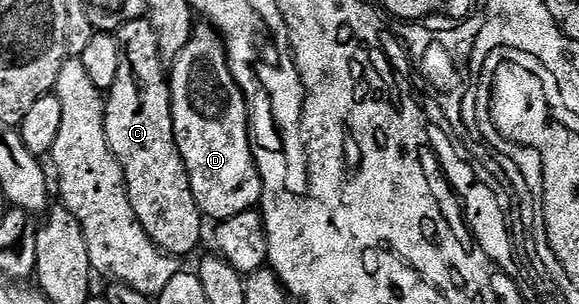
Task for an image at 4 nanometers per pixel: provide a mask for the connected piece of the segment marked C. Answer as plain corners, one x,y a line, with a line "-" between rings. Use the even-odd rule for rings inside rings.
147,17
134,20
130,24
121,26
119,30
115,31
114,37
116,43
120,46
120,49
124,55
122,64
120,65
120,71
118,72
118,80
114,80
114,88
107,91
106,101
104,104
104,116
108,123
108,141
112,144
112,151
114,156
118,160
118,164
122,168
124,173
124,182
128,186
128,195
130,196
130,204
134,208
134,212
138,216
138,220
142,224
142,228
150,236
150,240
154,240
154,244
160,247
165,254
171,254
173,256
185,256
200,242
200,237
204,234
204,225
206,225
205,219
200,213
198,204
194,200
194,192
192,191
192,185
190,184
190,176
186,172
186,164
182,160
180,155
180,149
176,143
176,133
174,132
174,120
172,119
172,88
170,85
169,75
166,73
166,62
162,57
160,49
158,48
158,36
154,32
152,23
148,21

